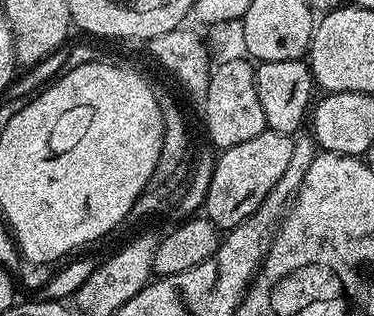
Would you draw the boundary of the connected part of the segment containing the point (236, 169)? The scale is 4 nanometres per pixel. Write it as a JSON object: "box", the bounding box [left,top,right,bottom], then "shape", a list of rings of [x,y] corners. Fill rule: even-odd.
{"box":[205,129,293,233],"shape":[[[268,129],[257,133],[257,137],[249,137],[249,141],[241,141],[241,145],[222,148],[215,160],[215,171],[205,204],[205,215],[211,224],[220,232],[228,233],[245,222],[266,201],[277,181],[281,180],[293,155],[293,147],[292,136]]]}

